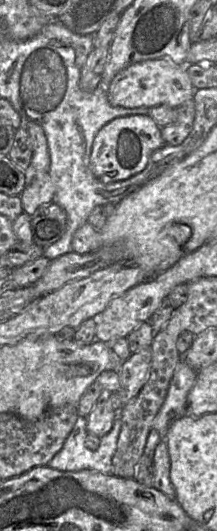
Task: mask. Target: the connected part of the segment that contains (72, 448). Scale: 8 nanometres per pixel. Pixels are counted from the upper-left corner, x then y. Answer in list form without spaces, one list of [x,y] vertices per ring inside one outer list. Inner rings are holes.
[[[118,412],[112,429],[100,437],[98,448],[91,451],[85,446],[87,428],[83,427],[82,417],[78,415],[74,428],[48,465],[60,471],[94,470],[105,475],[114,475],[112,459],[120,430],[121,420]]]

